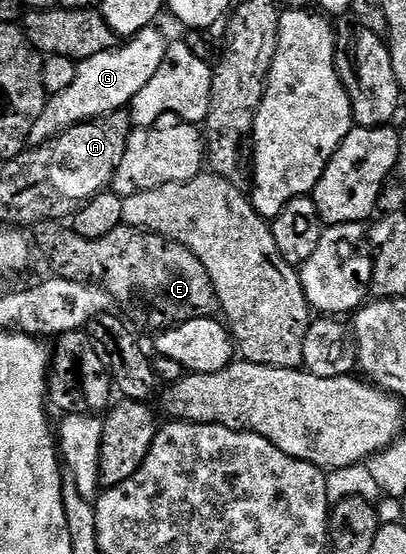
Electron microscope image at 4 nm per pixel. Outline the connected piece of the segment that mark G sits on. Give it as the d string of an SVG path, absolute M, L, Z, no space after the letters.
M158 28L141 30L133 38L123 41L108 52L100 52L100 56L92 56L78 63L76 80L72 80L64 92L49 95L44 112L40 112L40 120L30 133L30 142L35 147L47 145L51 140L63 134L69 126L79 126L82 122L93 122L113 110L126 110L130 102L156 76L156 68L166 55L168 38Z

